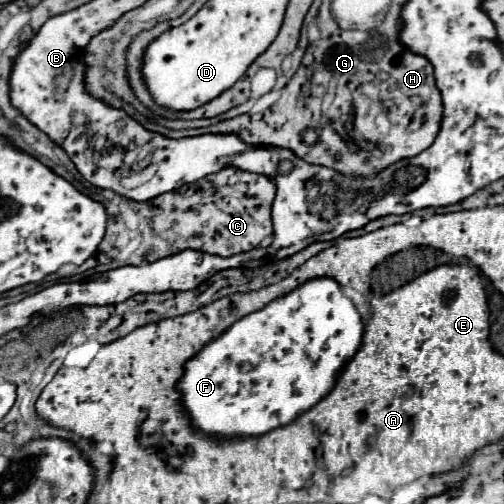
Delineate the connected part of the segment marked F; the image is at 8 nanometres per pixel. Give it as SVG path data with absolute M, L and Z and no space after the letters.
M323 276L307 280L293 292L269 302L263 310L237 320L219 338L205 344L185 362L185 372L177 384L183 410L195 430L213 436L215 440L261 436L279 426L287 426L335 388L337 376L361 346L363 330L365 324L359 310L333 278Z

